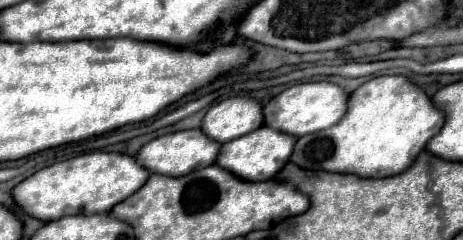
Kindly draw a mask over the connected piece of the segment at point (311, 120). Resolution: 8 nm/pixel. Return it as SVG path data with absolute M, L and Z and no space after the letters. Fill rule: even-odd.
M328 80L294 84L264 106L264 124L280 132L294 134L298 138L316 130L324 130L340 122L340 118L344 116L344 102L348 102L348 94L350 92L346 92L342 86Z

